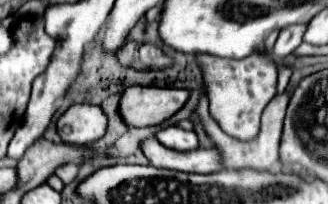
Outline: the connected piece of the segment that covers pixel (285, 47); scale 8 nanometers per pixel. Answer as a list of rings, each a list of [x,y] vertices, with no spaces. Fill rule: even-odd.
[[[294,25],[292,29],[284,29],[284,33],[280,33],[276,39],[274,55],[276,57],[288,57],[302,43],[304,29],[306,29],[306,25]]]

